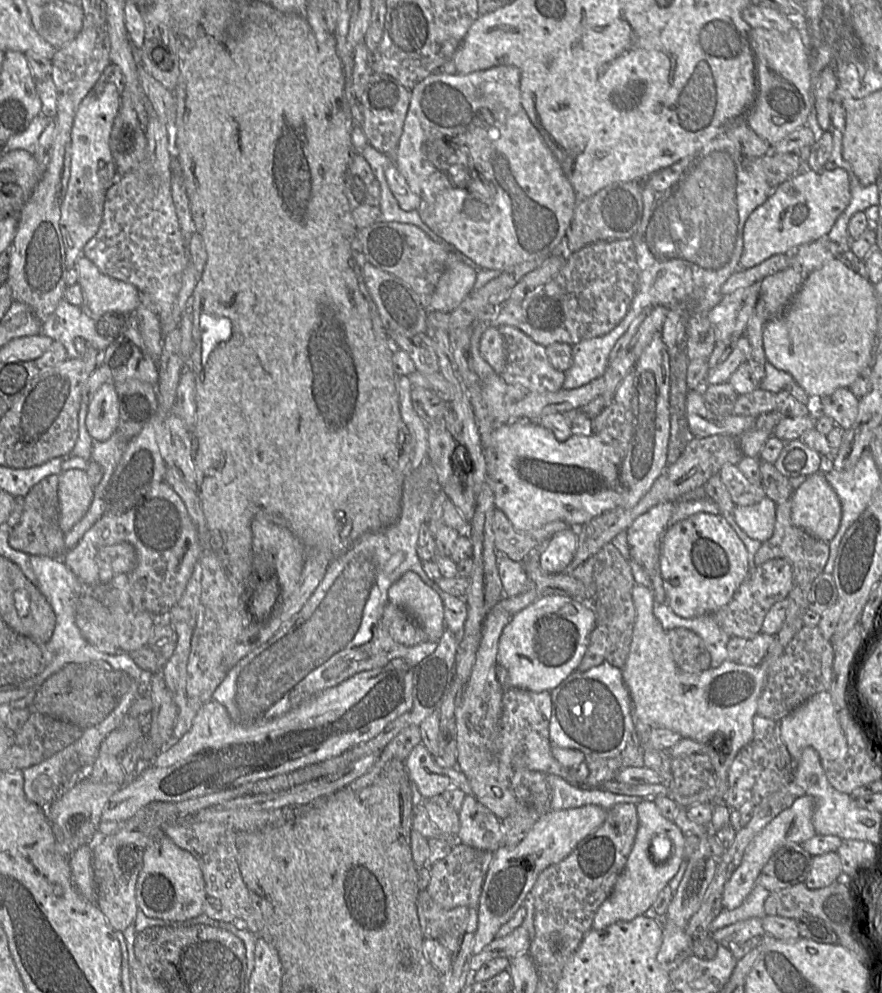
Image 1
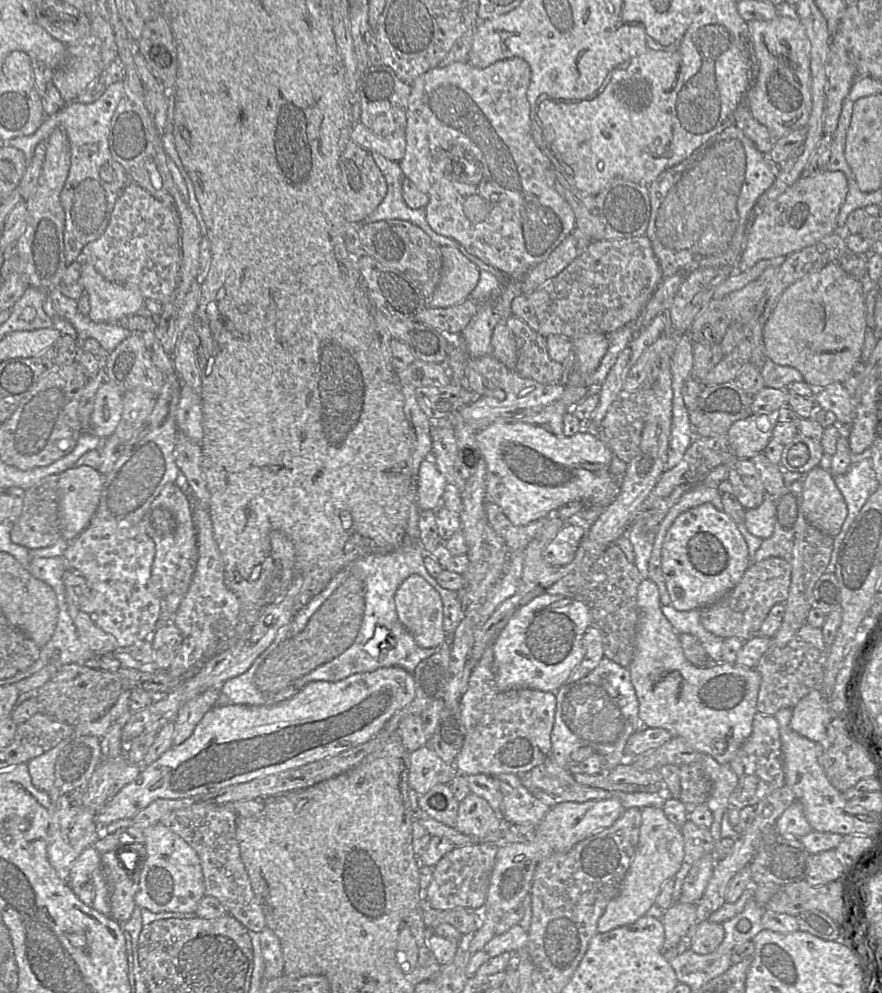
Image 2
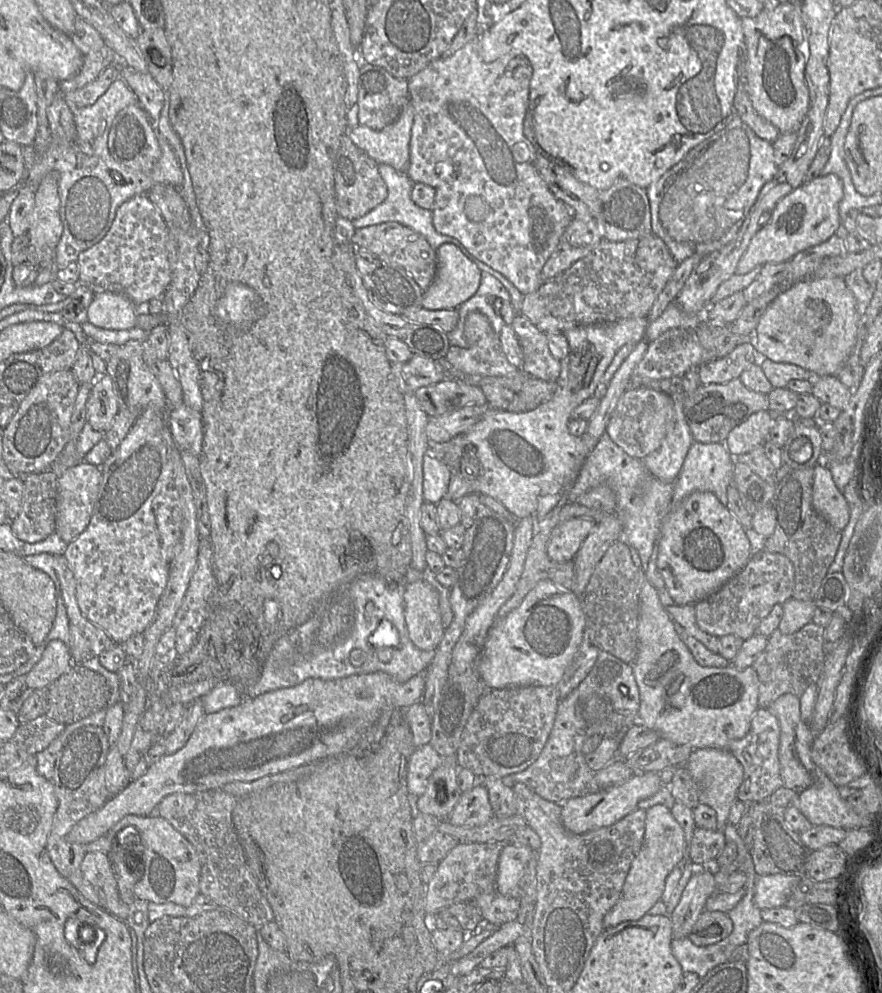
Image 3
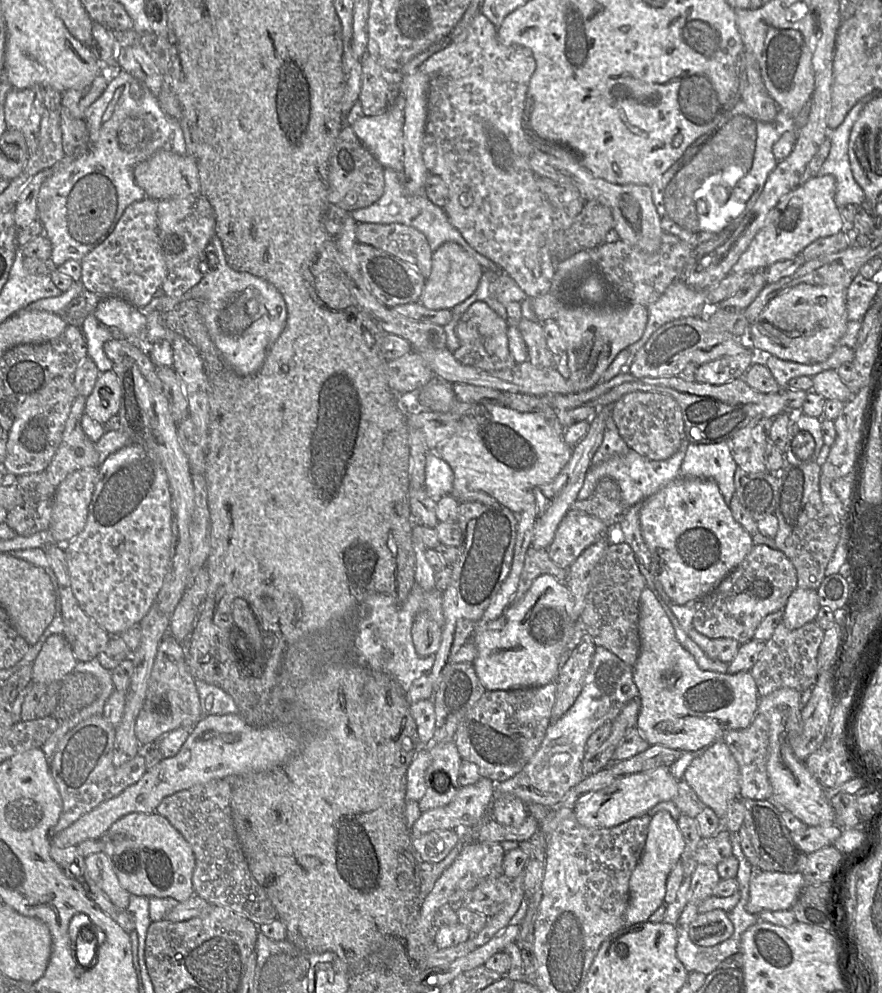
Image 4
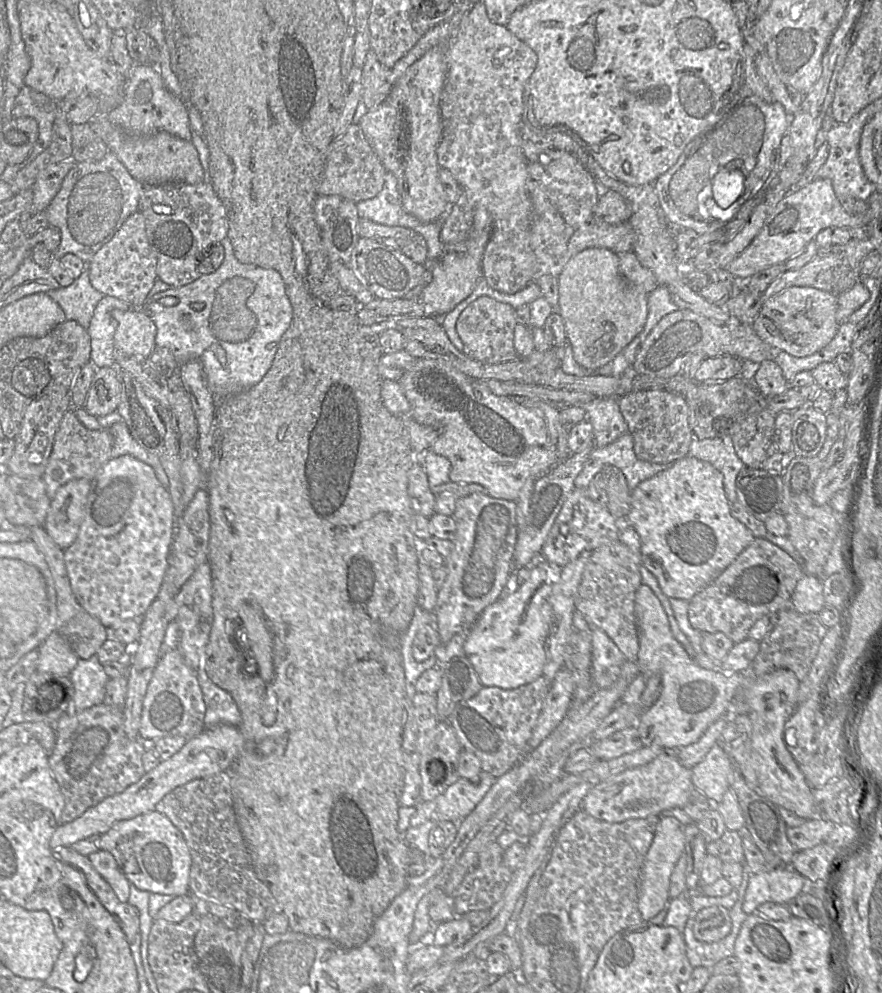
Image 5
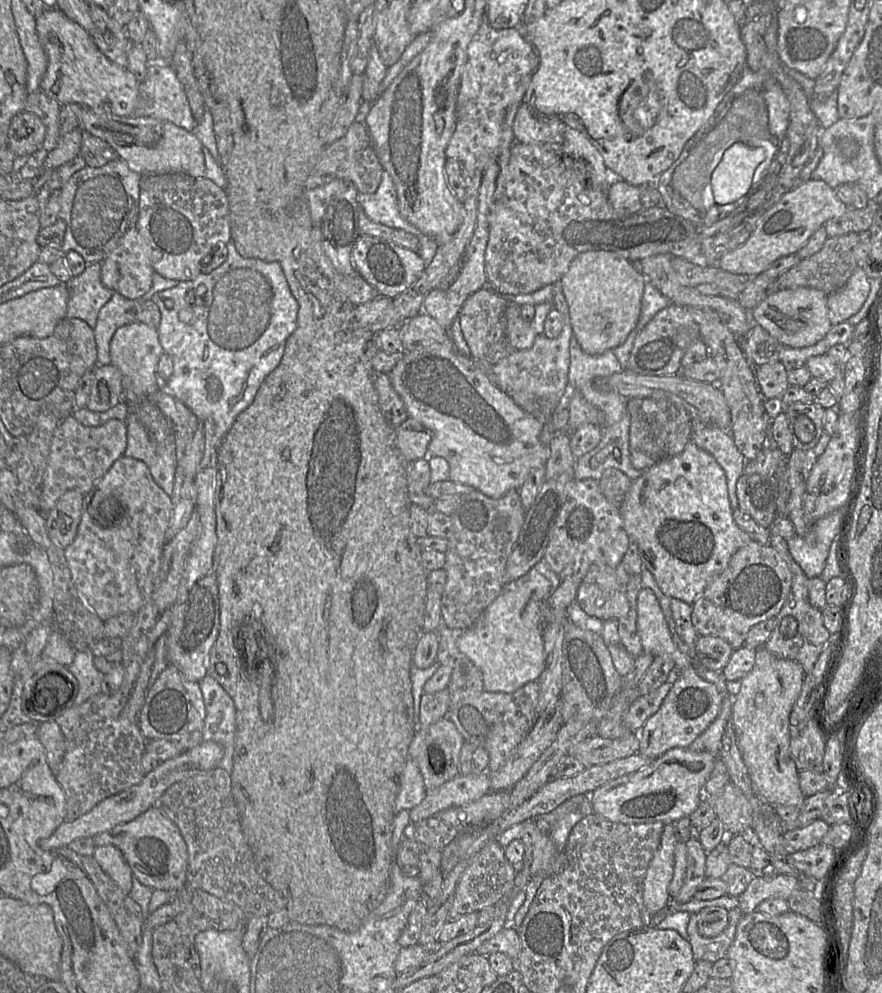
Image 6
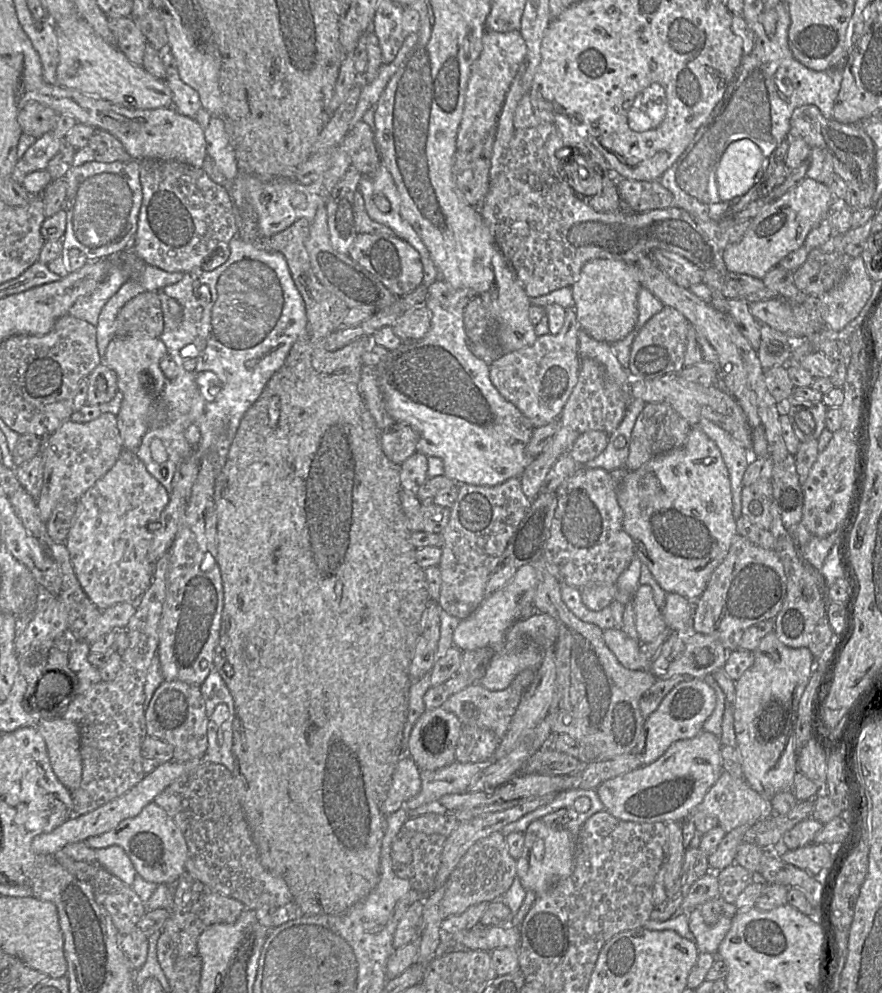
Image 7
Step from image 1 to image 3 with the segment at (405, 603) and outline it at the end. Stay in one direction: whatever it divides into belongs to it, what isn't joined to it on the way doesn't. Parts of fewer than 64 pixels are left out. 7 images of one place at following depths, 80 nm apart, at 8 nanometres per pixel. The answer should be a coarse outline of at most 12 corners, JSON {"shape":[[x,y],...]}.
{"shape":[[428,582],[403,595],[410,640],[436,650],[444,636],[439,594]]}

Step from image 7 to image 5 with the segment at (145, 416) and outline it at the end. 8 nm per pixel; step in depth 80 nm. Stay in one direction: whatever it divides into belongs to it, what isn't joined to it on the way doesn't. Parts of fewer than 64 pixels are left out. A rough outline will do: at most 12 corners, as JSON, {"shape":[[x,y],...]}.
{"shape":[[141,308],[114,309],[115,350],[149,358],[157,329]]}

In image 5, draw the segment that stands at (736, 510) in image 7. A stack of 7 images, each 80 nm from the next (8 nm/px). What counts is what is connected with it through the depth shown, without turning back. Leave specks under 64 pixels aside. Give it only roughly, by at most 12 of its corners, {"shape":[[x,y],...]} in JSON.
{"shape":[[730,435],[693,438],[688,455],[720,471],[728,501],[738,500],[736,478],[746,466]]}

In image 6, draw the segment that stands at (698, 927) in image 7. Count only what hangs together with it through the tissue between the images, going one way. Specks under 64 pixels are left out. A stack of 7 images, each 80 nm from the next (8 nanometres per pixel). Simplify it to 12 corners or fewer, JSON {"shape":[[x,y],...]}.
{"shape":[[728,911],[728,925],[716,937],[698,932],[697,914],[690,914],[687,932],[695,962],[713,964],[727,958],[742,916]]}

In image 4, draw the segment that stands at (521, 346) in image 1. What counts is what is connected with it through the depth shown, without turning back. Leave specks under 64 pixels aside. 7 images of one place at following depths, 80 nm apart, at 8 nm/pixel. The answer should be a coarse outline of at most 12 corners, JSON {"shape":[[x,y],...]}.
{"shape":[[523,317],[517,327],[528,361],[557,368],[547,346],[543,323]]}

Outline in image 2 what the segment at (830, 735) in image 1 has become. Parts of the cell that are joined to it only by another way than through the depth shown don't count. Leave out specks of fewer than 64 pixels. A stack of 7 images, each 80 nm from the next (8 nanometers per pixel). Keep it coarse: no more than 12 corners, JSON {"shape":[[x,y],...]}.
{"shape":[[813,690],[793,708],[790,728],[822,748],[833,715]]}

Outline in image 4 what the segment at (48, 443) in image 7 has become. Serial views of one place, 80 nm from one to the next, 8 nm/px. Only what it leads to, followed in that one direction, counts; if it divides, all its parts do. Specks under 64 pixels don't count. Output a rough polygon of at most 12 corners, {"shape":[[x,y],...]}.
{"shape":[[87,397],[74,400],[60,445],[45,470],[55,487],[100,465],[81,426]]}

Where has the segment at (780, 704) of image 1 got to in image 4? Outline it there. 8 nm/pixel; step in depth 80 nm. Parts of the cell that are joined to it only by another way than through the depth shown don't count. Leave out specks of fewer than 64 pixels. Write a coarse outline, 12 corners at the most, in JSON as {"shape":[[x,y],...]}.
{"shape":[[781,622],[750,670],[759,697],[812,689],[824,632]]}

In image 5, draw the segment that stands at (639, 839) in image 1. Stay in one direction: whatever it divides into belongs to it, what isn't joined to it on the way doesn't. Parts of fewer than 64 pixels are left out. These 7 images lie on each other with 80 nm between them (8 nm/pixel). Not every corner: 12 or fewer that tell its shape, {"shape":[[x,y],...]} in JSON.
{"shape":[[661,817],[644,858],[638,909],[646,922],[670,901],[683,827]]}

